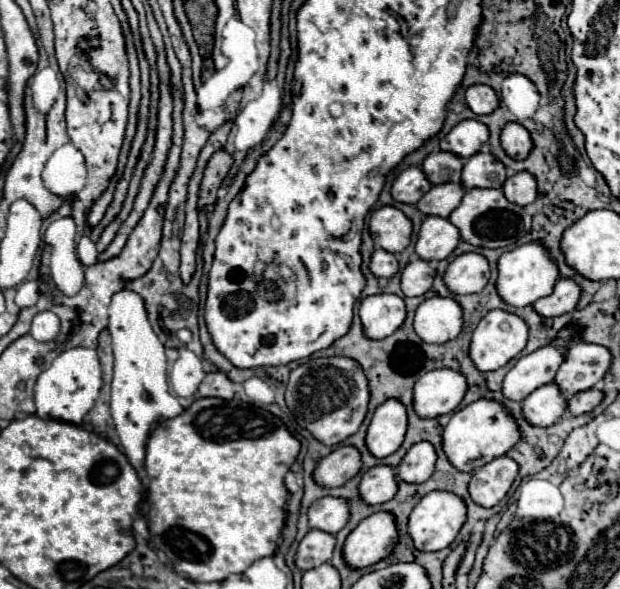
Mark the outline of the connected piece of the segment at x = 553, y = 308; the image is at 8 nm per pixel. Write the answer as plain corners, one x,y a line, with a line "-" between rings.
560,278
554,286
554,292
546,298
540,298
534,302
534,308
540,316
552,318
566,312
572,312
580,300
580,286
572,278

